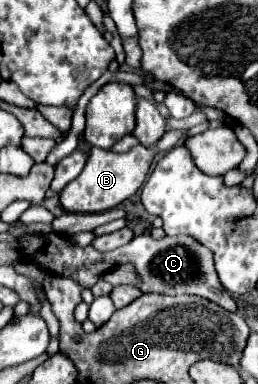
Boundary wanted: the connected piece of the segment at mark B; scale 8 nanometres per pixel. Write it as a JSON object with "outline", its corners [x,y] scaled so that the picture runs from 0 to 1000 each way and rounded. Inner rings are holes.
{"outline":[[[667,339],[667,344],[643,344],[628,354],[628,365],[597,380],[597,385],[558,385],[558,380],[519,380],[512,391],[496,396],[411,396],[411,391],[388,391],[388,385],[357,385],[341,417],[333,417],[333,432],[326,443],[310,448],[310,458],[295,469],[279,469],[240,500],[233,500],[233,526],[240,536],[264,547],[264,552],[318,552],[318,557],[364,557],[364,552],[403,552],[403,547],[426,547],[442,536],[457,536],[465,526],[496,521],[504,510],[519,510],[543,484],[558,479],[566,458],[574,458],[574,443],[597,422],[597,406],[628,406],[643,401],[651,391],[667,391],[698,359],[713,354],[705,339]]]}

